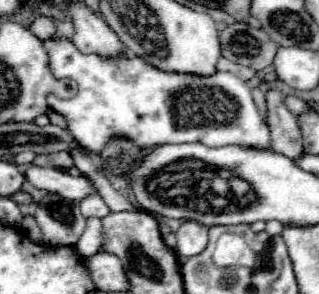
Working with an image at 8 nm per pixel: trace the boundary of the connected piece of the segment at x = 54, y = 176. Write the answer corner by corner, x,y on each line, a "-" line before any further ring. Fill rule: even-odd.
30,166
30,170
26,172
26,180
32,182
36,188
48,190
66,200
82,200
90,194
98,194
96,186
86,176
72,176
58,168

